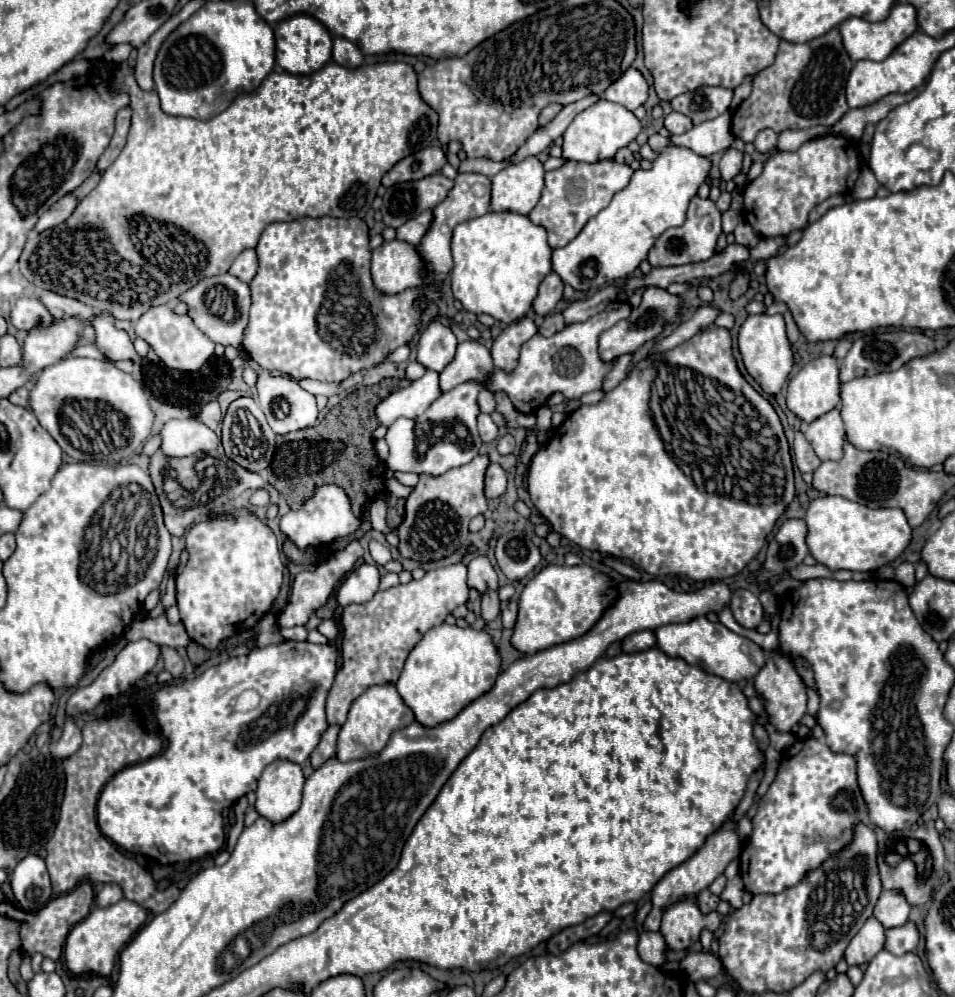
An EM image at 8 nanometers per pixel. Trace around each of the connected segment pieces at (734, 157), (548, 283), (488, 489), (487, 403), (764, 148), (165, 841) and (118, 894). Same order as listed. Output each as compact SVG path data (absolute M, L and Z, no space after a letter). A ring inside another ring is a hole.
M728 148L720 160L720 172L722 172L722 178L724 180L732 180L740 168L742 168L742 158L744 154L740 150L734 150L734 148Z
M550 272L540 288L538 288L538 296L534 300L534 312L538 316L546 316L548 312L552 312L556 308L556 304L562 300L562 292L564 292L564 282L556 272Z
M490 464L486 470L484 494L486 498L498 498L504 492L506 492L506 472L500 464Z
M482 390L482 392L478 394L478 408L480 408L480 412L484 412L484 414L492 414L492 412L494 412L496 402L494 402L494 396L492 396L488 390Z
M762 130L762 132L758 132L758 136L754 140L754 146L756 146L758 152L772 152L776 148L776 140L778 140L776 132Z
M284 640L282 644L254 648L246 656L210 666L194 680L160 688L154 696L154 710L168 738L168 748L146 762L120 770L104 786L98 800L102 834L124 850L146 854L160 864L188 862L218 852L224 846L222 810L256 790L266 764L280 758L302 764L320 742L320 736L328 728L324 704L338 670L338 656L336 644L320 646ZM246 690L256 690L260 704L254 710L236 712L236 700Z
M106 884L106 886L102 886L102 888L98 890L98 894L96 894L96 904L98 904L98 906L108 906L108 904L120 902L122 898L124 898L124 894L122 894L122 888L120 888L118 884Z

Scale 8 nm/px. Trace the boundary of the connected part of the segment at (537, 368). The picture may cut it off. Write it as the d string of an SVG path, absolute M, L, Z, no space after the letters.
M614 300L612 304L608 304L608 308L604 312L588 318L586 322L564 326L564 330L556 332L550 338L544 338L540 334L532 336L532 340L528 340L528 344L524 344L524 348L520 350L520 358L518 358L516 368L512 372L496 370L496 374L488 380L486 388L492 394L496 394L496 392L508 394L514 408L522 414L536 414L536 410L554 392L562 392L568 400L572 400L572 398L580 398L586 392L600 390L602 380L610 372L614 362L604 364L600 360L600 356L598 356L598 336L600 336L600 332L608 330L610 326L620 322L622 318L628 318L630 310L632 308L630 308L628 302Z

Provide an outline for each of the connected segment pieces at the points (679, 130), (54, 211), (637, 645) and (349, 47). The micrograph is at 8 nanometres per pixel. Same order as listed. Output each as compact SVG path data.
M672 110L672 112L664 118L664 126L666 126L666 130L668 130L670 134L684 134L684 132L688 132L690 128L694 128L692 120L690 120L688 116L676 112L676 110Z
M66 194L64 198L60 198L56 204L52 204L52 206L40 216L40 220L38 220L38 224L36 224L36 230L42 232L42 230L48 230L48 228L54 228L54 226L62 224L64 220L70 218L70 214L74 212L76 204L78 204L78 198L76 198L74 194Z
M642 630L642 632L634 632L630 636L626 636L622 640L622 650L624 652L640 652L640 650L648 650L656 644L656 634L652 630Z
M334 38L334 48L332 48L332 58L338 64L344 64L348 68L356 68L356 64L364 62L362 52L356 48L356 44L352 44L346 38Z

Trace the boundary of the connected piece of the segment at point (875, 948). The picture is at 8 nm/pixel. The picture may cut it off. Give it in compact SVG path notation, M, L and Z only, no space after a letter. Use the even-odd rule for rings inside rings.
M870 916L860 928L860 932L850 940L844 958L848 966L862 966L870 962L872 956L876 956L882 948L884 948L884 926L874 916Z

